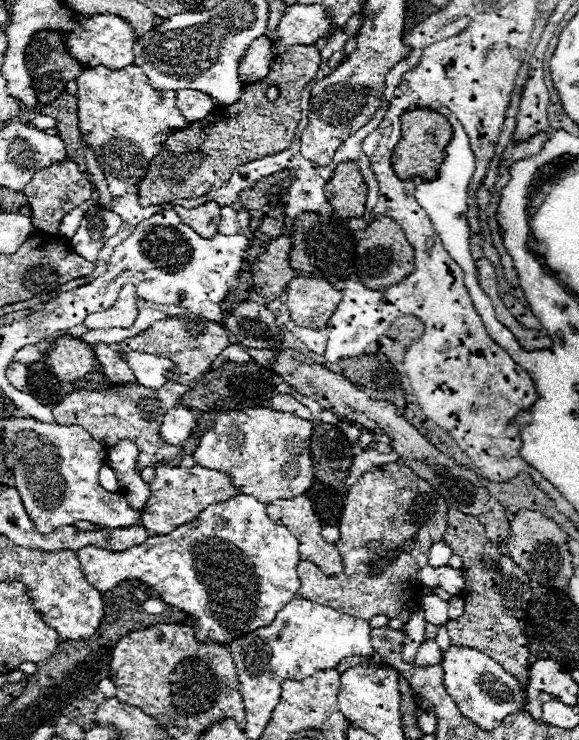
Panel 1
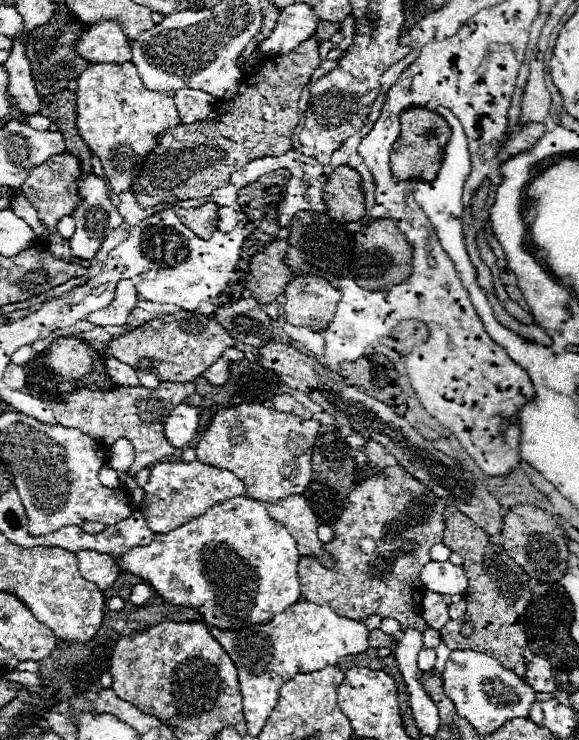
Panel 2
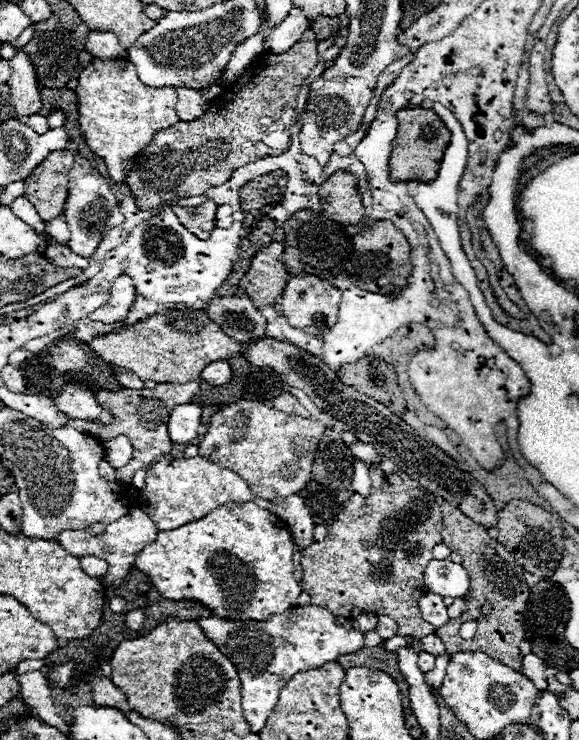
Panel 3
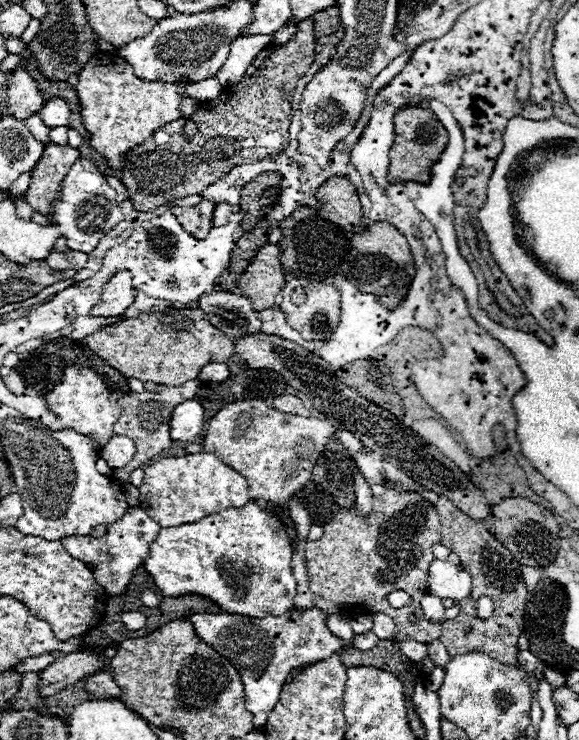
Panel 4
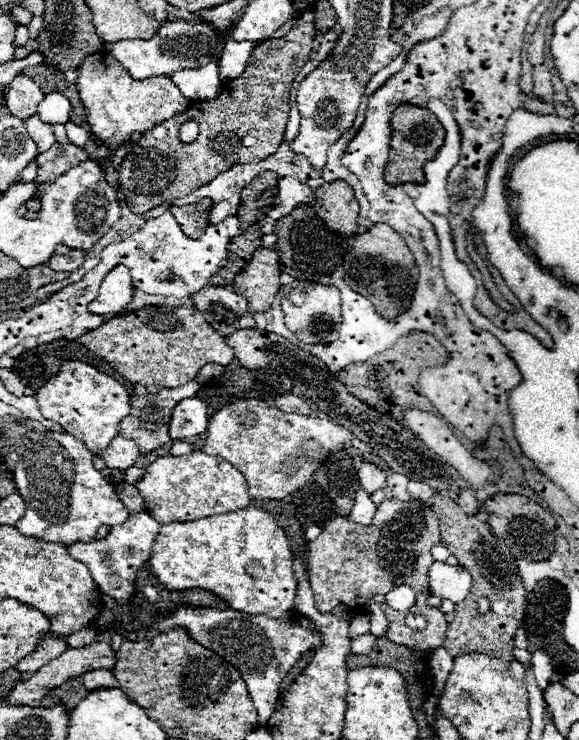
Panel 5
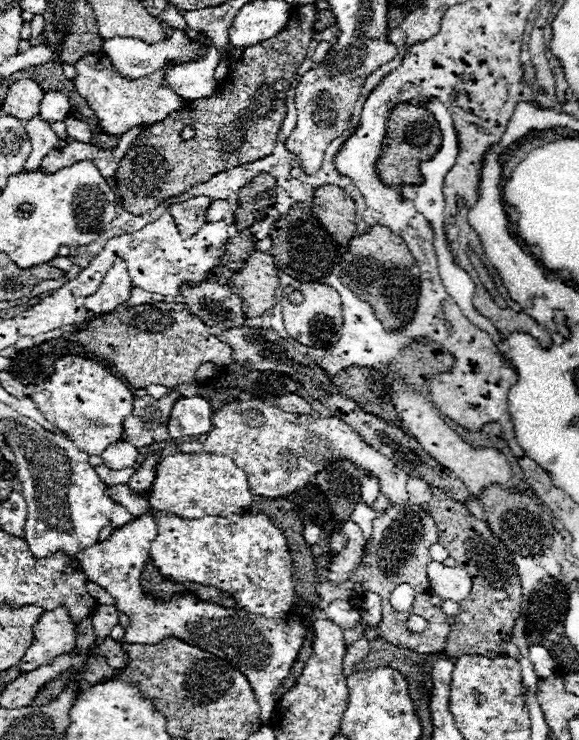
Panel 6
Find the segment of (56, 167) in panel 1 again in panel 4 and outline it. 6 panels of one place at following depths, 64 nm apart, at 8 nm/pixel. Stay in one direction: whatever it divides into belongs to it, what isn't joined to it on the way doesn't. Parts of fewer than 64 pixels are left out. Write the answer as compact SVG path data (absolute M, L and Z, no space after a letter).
M50 144L32 170L32 184L26 190L26 202L38 214L48 214L50 200L58 194L58 186L72 164L80 158L78 148Z

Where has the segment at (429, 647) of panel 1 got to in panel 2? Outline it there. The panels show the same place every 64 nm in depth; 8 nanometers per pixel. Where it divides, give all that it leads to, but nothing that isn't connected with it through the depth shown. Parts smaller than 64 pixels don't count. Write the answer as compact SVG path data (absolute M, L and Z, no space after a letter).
M422 648L420 654L418 654L418 668L422 672L428 672L434 668L434 662L436 662L436 650L428 650L428 648Z

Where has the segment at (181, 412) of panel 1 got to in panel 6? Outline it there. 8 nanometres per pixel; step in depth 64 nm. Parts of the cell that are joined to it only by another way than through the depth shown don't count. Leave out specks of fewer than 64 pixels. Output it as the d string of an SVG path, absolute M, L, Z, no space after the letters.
M200 396L180 398L170 412L168 434L170 438L200 436L212 430L212 406Z

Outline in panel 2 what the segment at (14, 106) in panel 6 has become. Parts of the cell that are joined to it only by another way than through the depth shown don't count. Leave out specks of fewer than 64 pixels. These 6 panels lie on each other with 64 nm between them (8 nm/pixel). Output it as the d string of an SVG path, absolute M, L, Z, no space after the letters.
M16 36L12 42L12 52L10 58L4 62L4 66L8 68L8 76L10 76L10 84L8 84L8 92L10 96L16 100L16 108L22 114L36 114L40 112L40 96L34 84L34 78L30 74L30 64L26 58L26 46L18 40L20 36Z

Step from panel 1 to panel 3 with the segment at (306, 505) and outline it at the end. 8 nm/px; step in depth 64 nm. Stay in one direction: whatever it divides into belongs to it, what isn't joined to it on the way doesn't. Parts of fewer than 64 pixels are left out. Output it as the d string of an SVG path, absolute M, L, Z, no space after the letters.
M296 494L288 496L284 502L274 504L270 508L272 514L276 514L280 520L284 520L290 526L292 538L300 548L306 548L314 542L314 518L310 508L304 504L304 500Z

